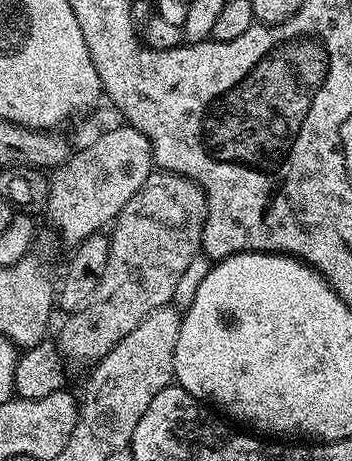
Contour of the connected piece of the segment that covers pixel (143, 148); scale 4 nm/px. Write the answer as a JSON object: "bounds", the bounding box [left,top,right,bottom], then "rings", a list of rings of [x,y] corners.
{"bounds":[45,127,152,246],"rings":[[[122,127],[101,133],[80,152],[79,149],[72,151],[70,158],[50,173],[45,212],[51,215],[50,227],[56,233],[59,231],[71,246],[79,245],[90,235],[102,233],[152,174],[149,138],[145,138],[141,130]]]}

